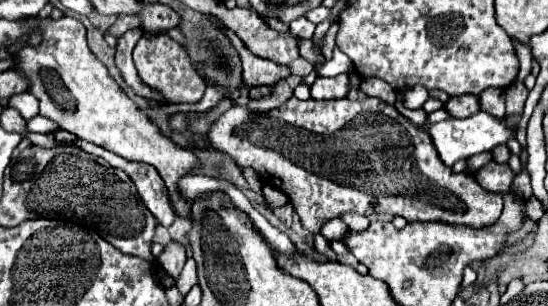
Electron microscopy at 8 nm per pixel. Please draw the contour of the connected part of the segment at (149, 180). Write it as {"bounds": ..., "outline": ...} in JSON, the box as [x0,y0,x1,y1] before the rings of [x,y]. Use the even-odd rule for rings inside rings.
{"bounds":[71,138,175,226],"outline":[[[81,138],[73,140],[71,144],[77,146],[77,148],[81,148],[83,152],[89,152],[93,156],[105,158],[115,168],[125,170],[131,176],[131,180],[135,182],[143,204],[151,210],[151,214],[155,216],[155,220],[161,226],[171,226],[173,224],[175,212],[173,212],[173,208],[169,204],[169,196],[165,192],[165,184],[161,184],[161,176],[157,174],[157,170],[153,166],[121,160],[121,156],[113,156],[113,152],[105,152],[105,148],[97,148],[95,144],[91,144],[87,140],[81,140]],[[141,170],[143,170],[143,174],[141,174]]]}

